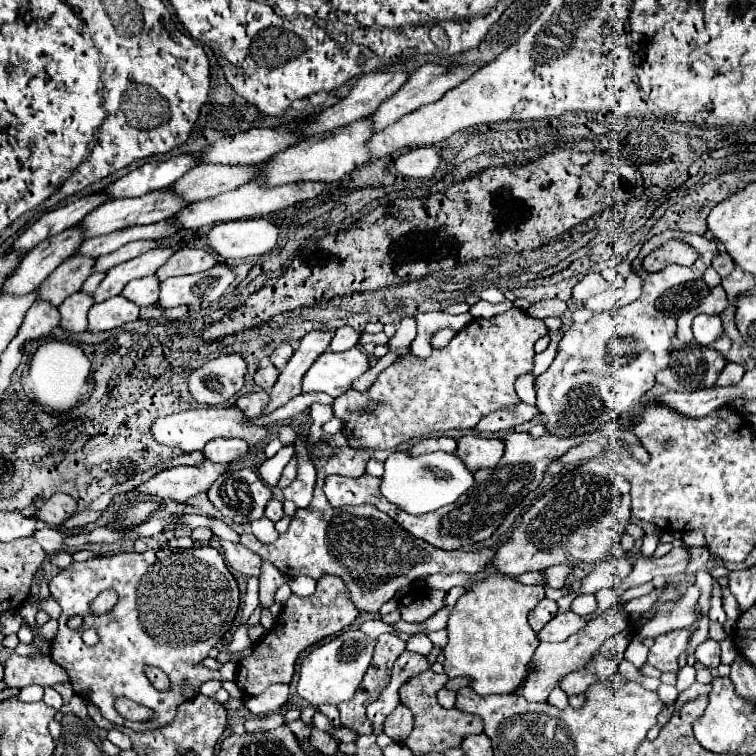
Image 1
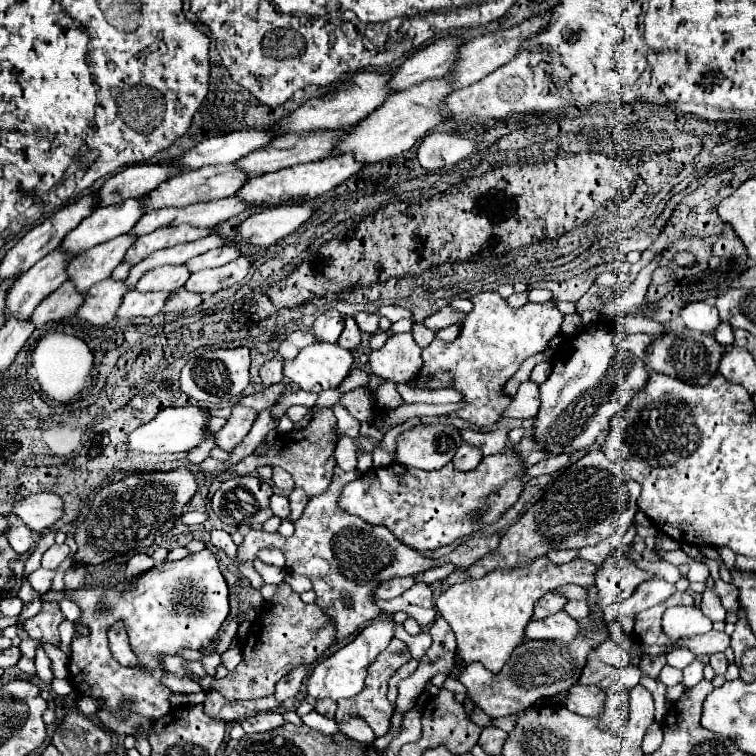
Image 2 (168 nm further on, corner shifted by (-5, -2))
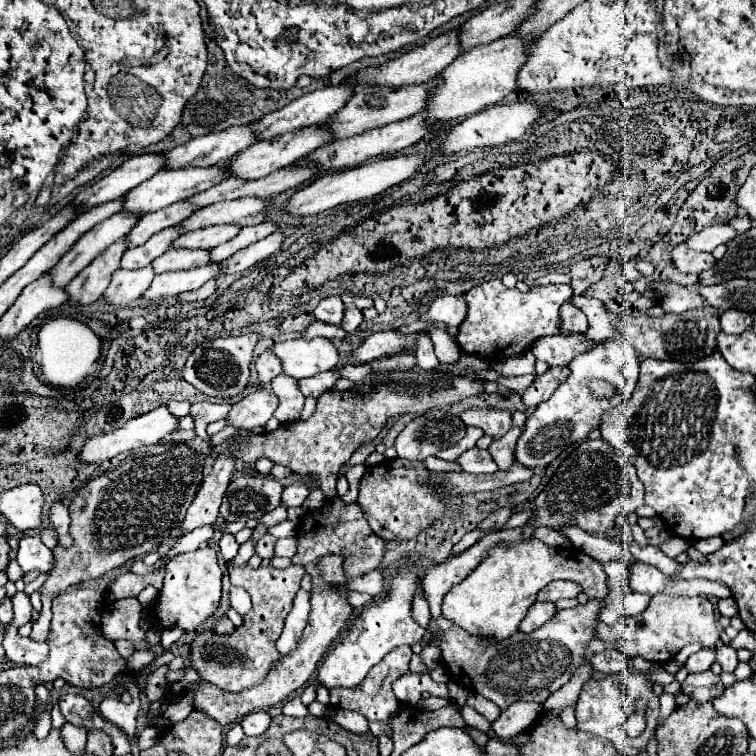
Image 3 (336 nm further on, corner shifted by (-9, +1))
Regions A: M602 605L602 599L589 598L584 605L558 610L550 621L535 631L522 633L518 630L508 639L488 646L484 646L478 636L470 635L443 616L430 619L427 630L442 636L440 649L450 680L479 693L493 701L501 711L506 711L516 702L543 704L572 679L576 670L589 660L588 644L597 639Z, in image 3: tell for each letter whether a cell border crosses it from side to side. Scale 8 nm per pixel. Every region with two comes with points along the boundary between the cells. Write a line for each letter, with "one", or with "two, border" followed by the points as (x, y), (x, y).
A: one

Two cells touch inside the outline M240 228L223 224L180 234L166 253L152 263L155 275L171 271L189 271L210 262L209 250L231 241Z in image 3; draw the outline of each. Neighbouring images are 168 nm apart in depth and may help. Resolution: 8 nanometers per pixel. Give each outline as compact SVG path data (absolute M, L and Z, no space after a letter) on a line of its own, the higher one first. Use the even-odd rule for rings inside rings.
M229 224L204 227L198 231L180 234L180 237L177 237L169 246L169 250L175 250L175 248L212 250L234 239L239 231L240 228Z
M175 248L154 259L152 263L155 275L171 271L189 271L203 267L210 262L209 250Z

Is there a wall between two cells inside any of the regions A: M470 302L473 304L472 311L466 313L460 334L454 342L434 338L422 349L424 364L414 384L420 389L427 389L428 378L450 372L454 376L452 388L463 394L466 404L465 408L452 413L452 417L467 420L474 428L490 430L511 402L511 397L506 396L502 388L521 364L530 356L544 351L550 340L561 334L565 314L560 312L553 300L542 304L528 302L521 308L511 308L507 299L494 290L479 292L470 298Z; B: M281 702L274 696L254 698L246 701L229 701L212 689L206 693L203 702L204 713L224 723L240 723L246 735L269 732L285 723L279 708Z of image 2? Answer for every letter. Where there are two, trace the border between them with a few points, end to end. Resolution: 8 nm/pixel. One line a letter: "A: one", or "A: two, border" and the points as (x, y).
A: one
B: two, border (272, 711), (259, 711), (238, 722)

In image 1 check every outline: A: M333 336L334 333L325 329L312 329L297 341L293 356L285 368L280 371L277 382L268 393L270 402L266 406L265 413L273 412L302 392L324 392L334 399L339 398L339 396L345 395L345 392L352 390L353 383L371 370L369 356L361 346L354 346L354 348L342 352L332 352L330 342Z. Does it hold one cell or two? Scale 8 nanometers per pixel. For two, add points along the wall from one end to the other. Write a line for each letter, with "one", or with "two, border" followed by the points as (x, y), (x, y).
A: two, border (329, 349), (304, 374), (301, 380), (302, 391)

